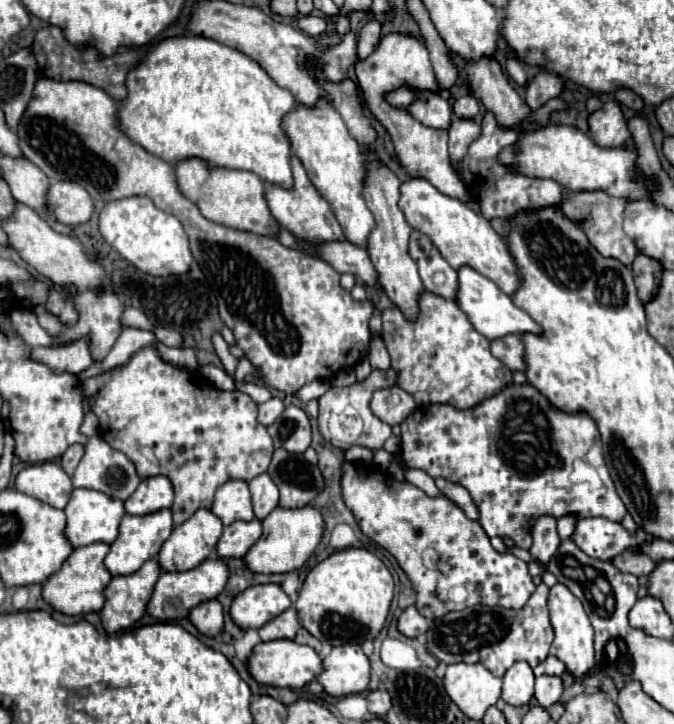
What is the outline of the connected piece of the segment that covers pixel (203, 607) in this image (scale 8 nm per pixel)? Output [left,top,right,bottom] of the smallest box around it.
[189,599,223,637]

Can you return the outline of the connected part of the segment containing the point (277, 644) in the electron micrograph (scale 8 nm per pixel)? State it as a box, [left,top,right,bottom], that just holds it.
[247,639,321,689]

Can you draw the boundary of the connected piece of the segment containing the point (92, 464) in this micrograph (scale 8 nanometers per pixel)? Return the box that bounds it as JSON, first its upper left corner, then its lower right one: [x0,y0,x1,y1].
[73,437,141,501]

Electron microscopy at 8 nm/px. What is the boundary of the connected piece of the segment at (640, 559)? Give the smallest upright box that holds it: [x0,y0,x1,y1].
[611,549,655,577]

